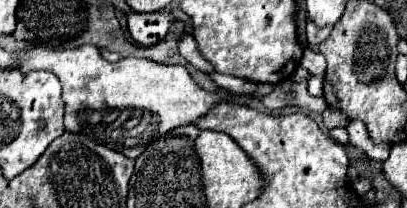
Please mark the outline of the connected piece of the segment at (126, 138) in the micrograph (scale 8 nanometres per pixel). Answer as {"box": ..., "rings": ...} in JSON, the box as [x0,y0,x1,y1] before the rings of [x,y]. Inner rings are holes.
{"box":[20,45,234,159],"rings":[[[80,45],[74,49],[66,49],[66,51],[52,51],[52,49],[44,49],[44,47],[28,47],[22,53],[22,61],[20,61],[20,69],[22,71],[52,71],[60,83],[62,83],[62,97],[66,103],[66,113],[64,113],[64,125],[66,131],[74,131],[74,133],[84,133],[92,139],[96,139],[98,143],[120,151],[122,155],[136,159],[142,155],[142,151],[146,149],[146,145],[150,145],[150,141],[156,141],[158,137],[166,135],[168,131],[182,127],[182,125],[190,125],[196,123],[200,117],[204,117],[214,105],[226,101],[226,97],[234,95],[228,91],[206,91],[202,89],[186,71],[186,67],[182,65],[162,65],[162,63],[154,63],[150,59],[138,59],[138,57],[126,57],[120,59],[118,63],[108,63],[106,59],[102,59],[100,51],[94,45]]]}

